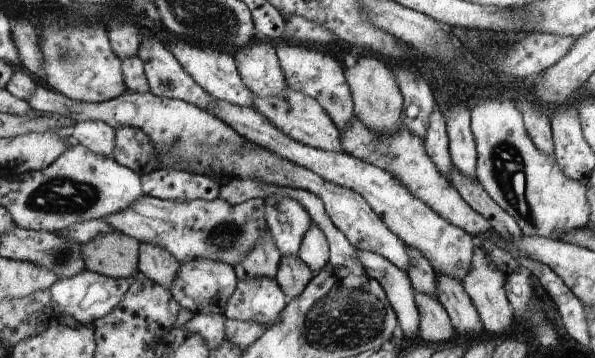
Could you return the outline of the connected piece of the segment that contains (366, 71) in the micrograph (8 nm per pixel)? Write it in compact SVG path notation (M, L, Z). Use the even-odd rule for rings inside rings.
M366 55L359 57L352 67L344 67L344 70L351 86L355 114L370 128L376 129L379 135L380 132L382 135L395 133L404 118L405 100L393 67L381 58Z

